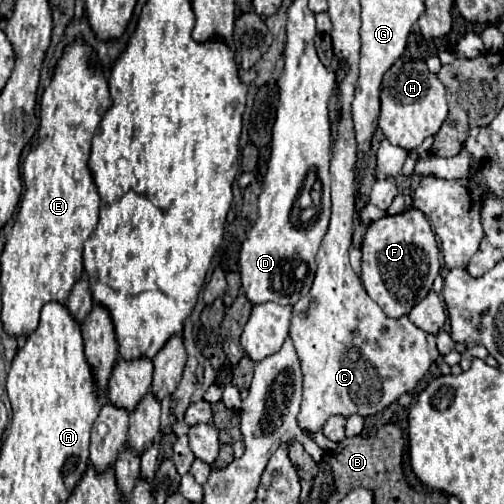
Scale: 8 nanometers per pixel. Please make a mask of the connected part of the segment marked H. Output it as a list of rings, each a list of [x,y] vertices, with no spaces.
[[[397,61],[383,77],[381,89],[381,115],[379,129],[389,139],[389,143],[399,145],[407,151],[419,147],[429,135],[435,135],[443,121],[447,119],[447,99],[445,87],[433,75],[425,61]]]

